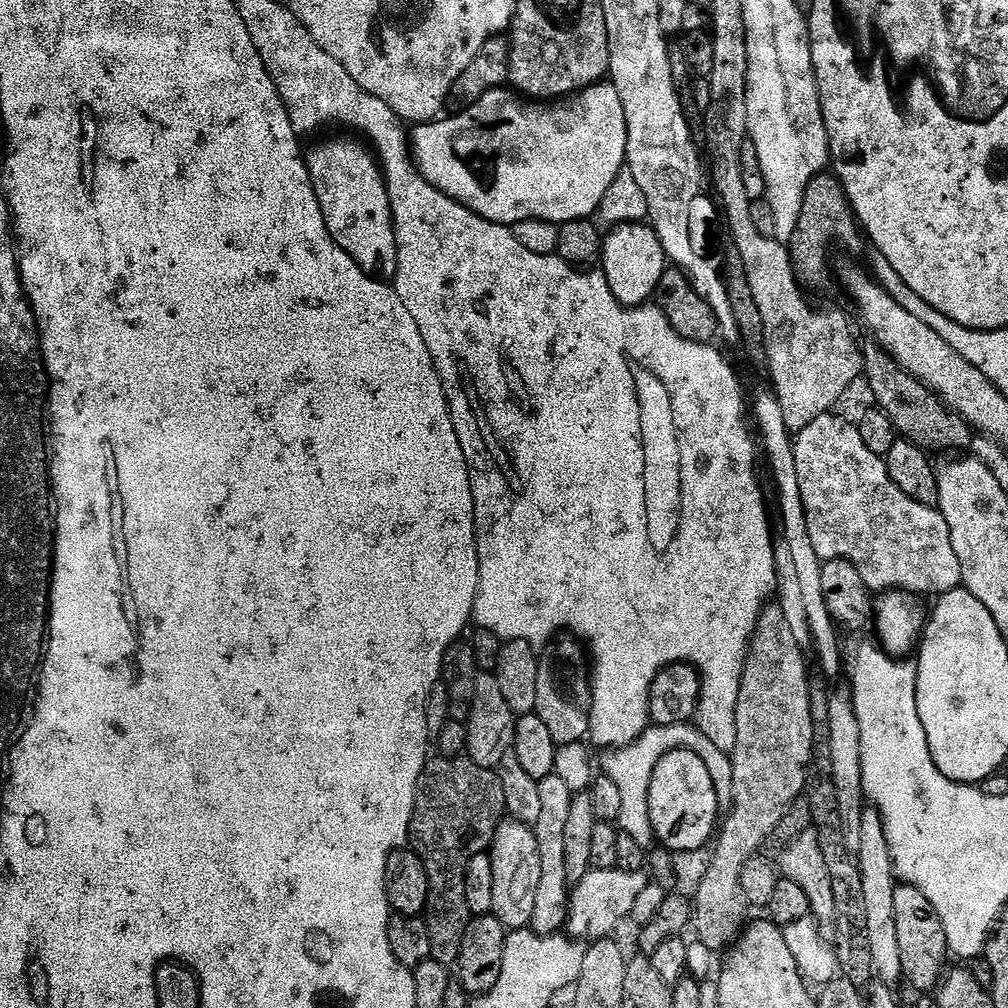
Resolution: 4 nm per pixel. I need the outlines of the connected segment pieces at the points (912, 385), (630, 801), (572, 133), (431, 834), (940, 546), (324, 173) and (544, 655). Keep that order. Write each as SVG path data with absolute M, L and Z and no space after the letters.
M868 342L863 345L863 379L868 379L868 388L876 399L875 407L889 416L890 422L903 439L923 448L929 454L940 452L943 448L971 449L974 430L957 412L947 408L933 392L918 378L914 378L891 354L879 344Z
M692 722L686 724L675 724L674 726L662 726L652 724L634 742L630 742L621 748L609 748L603 753L604 768L603 775L610 778L618 786L620 801L622 802L622 814L618 821L618 828L621 833L644 849L651 849L654 844L652 834L652 823L650 822L650 778L654 778L654 766L662 762L670 750L690 750L694 754L704 757L706 766L710 770L710 779L714 781L714 790L720 795L721 805L728 806L732 802L732 790L734 788L733 773L734 766L729 753L718 750L706 734L702 734Z
M610 82L591 84L583 92L575 93L574 98L565 99L563 102L529 102L504 88L495 88L482 94L478 102L469 104L459 114L452 115L456 116L450 117L449 120L437 118L431 122L417 123L413 127L416 129L411 129L410 132L410 155L416 167L435 188L442 190L474 214L495 224L511 226L526 218L542 218L559 226L571 220L595 217L600 211L600 203L606 190L610 190L610 182L614 182L614 178L618 178L618 174L626 168L626 110L622 110L622 98L618 98L618 90Z
M441 755L429 759L424 765L416 787L410 848L428 875L428 901L422 915L430 930L432 959L439 964L455 965L458 950L462 950L462 937L473 918L470 906L466 906L466 866L470 866L470 858L485 855L491 849L494 834L505 816L502 782L493 769L478 766L467 758Z
M829 414L822 418L814 418L814 422L810 422L810 426L806 426L806 430L795 433L792 446L794 466L798 469L798 487L802 489L802 506L806 506L806 527L810 530L810 539L814 542L814 551L818 554L820 561L849 560L858 570L858 574L862 574L862 582L866 582L869 592L873 594L883 594L893 590L903 590L913 594L925 594L924 592L943 594L951 592L953 588L961 587L958 554L954 554L950 526L944 515L940 513L939 507L922 506L922 502L914 502L914 498L906 498L906 494L902 494L902 490L898 490L898 486L894 486L882 457L871 453L866 448L866 443L863 442L857 425L836 415Z
M356 138L348 139L352 140L324 140L307 149L310 182L314 186L322 218L326 218L326 230L330 230L334 242L338 242L338 246L342 246L342 250L346 250L346 254L358 262L366 275L392 282L396 279L396 227L392 225L392 207L384 185L384 173L367 143Z
M560 636L545 645L539 655L535 715L549 729L557 747L581 743L589 730L592 709L590 662L585 647L572 636Z

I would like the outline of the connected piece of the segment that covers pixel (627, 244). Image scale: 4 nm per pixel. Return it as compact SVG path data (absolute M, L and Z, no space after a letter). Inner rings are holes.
M647 223L618 224L612 233L604 236L604 249L600 255L599 267L604 273L614 298L625 308L639 308L651 301L662 282L662 274L670 261L658 242L658 234Z

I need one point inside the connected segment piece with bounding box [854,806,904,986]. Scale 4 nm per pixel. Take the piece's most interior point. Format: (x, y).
(879, 880)

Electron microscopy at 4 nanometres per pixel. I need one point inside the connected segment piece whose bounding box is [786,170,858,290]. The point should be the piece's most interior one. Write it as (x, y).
(827, 216)

